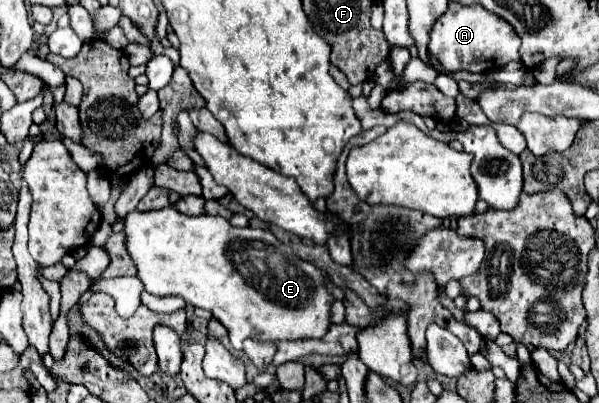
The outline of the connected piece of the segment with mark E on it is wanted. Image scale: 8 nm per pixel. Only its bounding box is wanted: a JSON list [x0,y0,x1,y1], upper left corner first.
[124,206,332,350]

